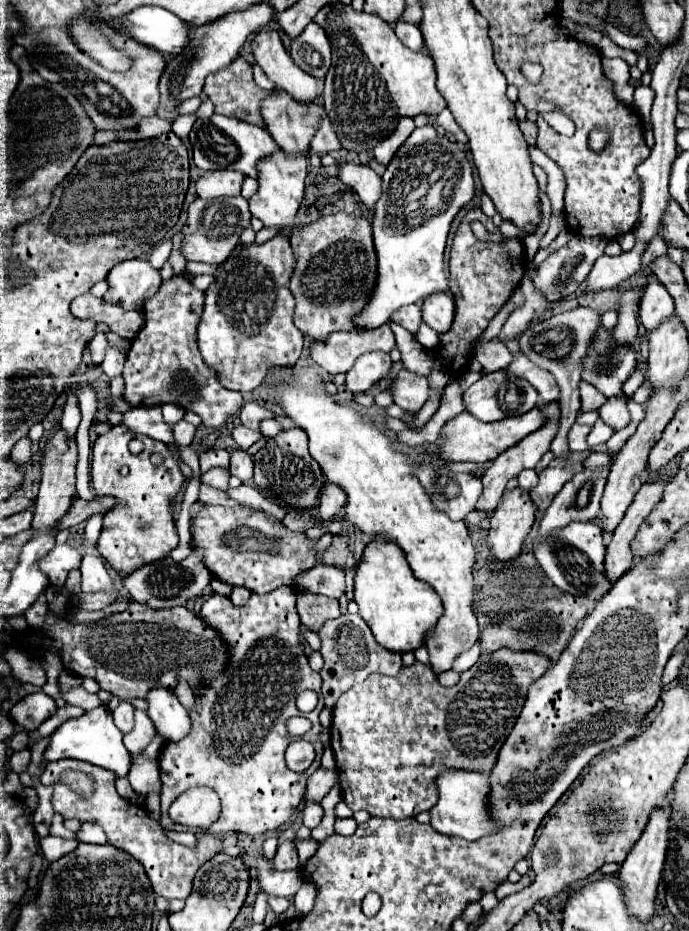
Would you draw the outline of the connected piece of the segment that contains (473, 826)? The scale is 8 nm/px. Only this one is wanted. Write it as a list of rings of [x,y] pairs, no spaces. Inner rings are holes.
[[[447,769],[439,773],[435,779],[439,801],[431,809],[431,827],[445,835],[459,835],[467,841],[475,841],[491,831],[495,831],[495,823],[487,813],[487,795],[489,795],[489,779],[487,773],[479,771],[463,771],[463,769]]]

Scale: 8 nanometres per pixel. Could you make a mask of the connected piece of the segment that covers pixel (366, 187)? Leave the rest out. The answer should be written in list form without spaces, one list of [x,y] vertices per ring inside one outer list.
[[[343,163],[339,167],[339,179],[345,185],[351,185],[351,189],[359,195],[361,203],[373,213],[375,203],[379,201],[381,191],[381,177],[365,165],[355,165],[355,163]]]

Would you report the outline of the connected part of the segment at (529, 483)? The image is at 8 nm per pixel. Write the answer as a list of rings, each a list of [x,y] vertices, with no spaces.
[[[533,469],[521,471],[521,473],[517,475],[517,481],[519,481],[519,487],[521,487],[523,491],[531,491],[531,489],[538,484],[538,474],[535,473]]]

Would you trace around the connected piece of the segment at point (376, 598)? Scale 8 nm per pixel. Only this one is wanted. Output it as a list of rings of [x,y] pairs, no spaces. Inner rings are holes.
[[[383,537],[373,539],[365,547],[357,565],[355,603],[359,605],[359,615],[371,627],[377,643],[395,653],[407,653],[423,647],[427,633],[435,629],[435,623],[443,615],[443,605],[435,589],[425,585],[421,579],[415,579],[401,547],[385,541]]]

